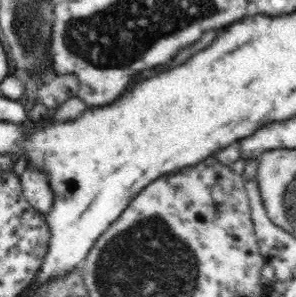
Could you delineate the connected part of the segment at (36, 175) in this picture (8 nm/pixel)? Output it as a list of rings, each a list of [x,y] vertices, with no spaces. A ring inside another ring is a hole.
[[[27,168],[21,176],[23,195],[27,202],[42,214],[48,213],[54,203],[48,174],[37,168]]]

